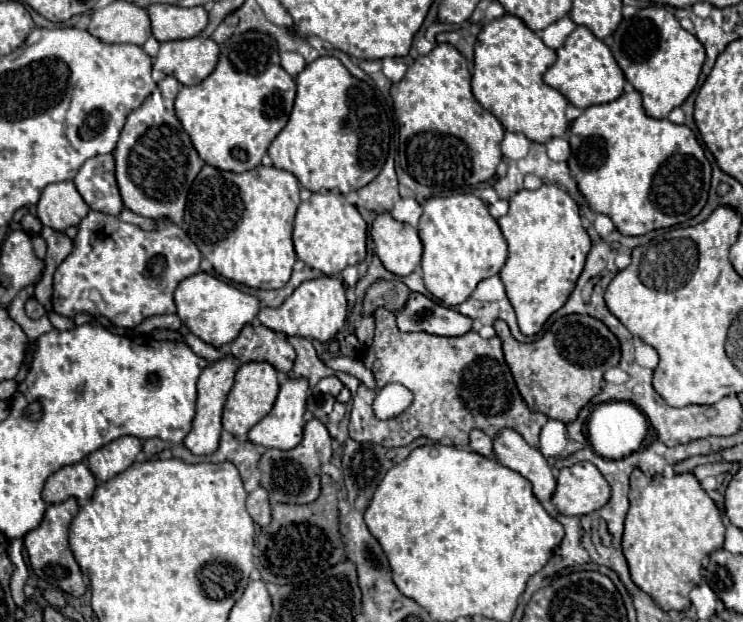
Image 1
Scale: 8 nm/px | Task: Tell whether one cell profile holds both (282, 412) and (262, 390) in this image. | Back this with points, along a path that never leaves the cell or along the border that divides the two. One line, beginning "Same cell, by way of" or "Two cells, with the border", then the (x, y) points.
Two cells, with the border (245, 438), (249, 431), (273, 410), (277, 395), (279, 394), (281, 381)

